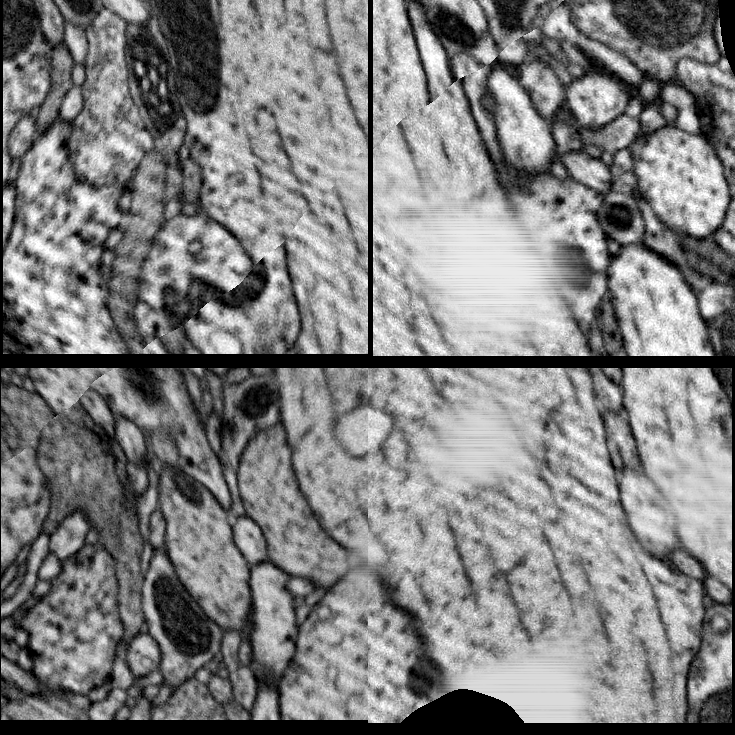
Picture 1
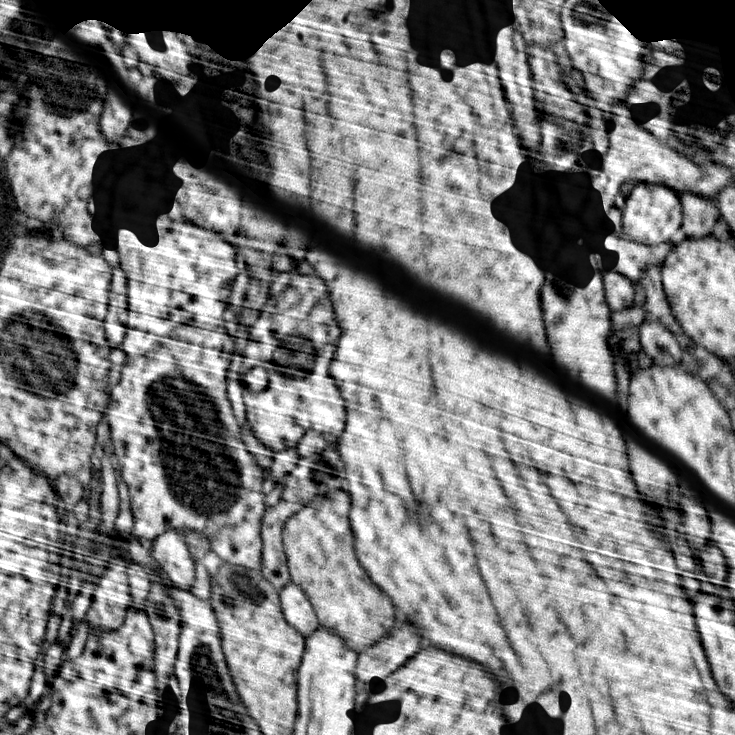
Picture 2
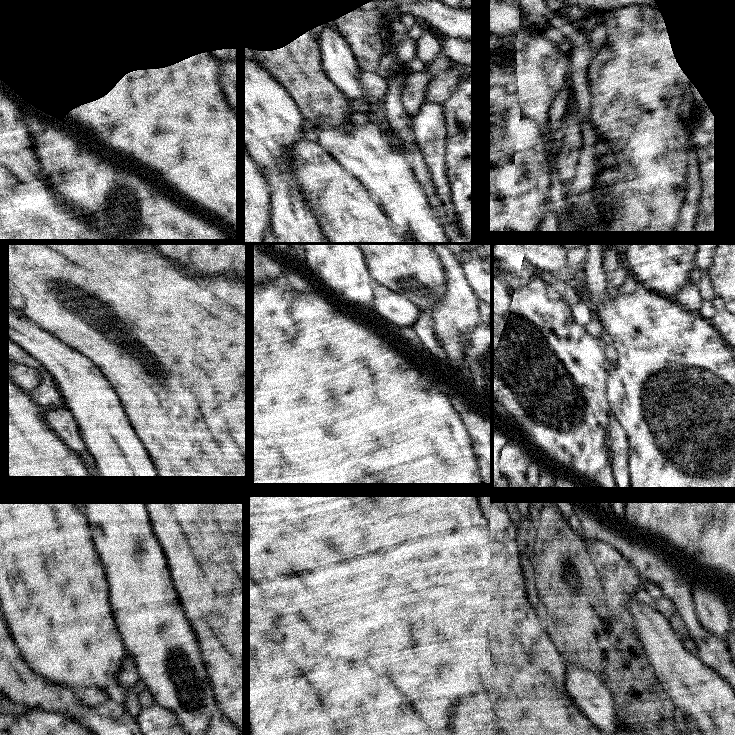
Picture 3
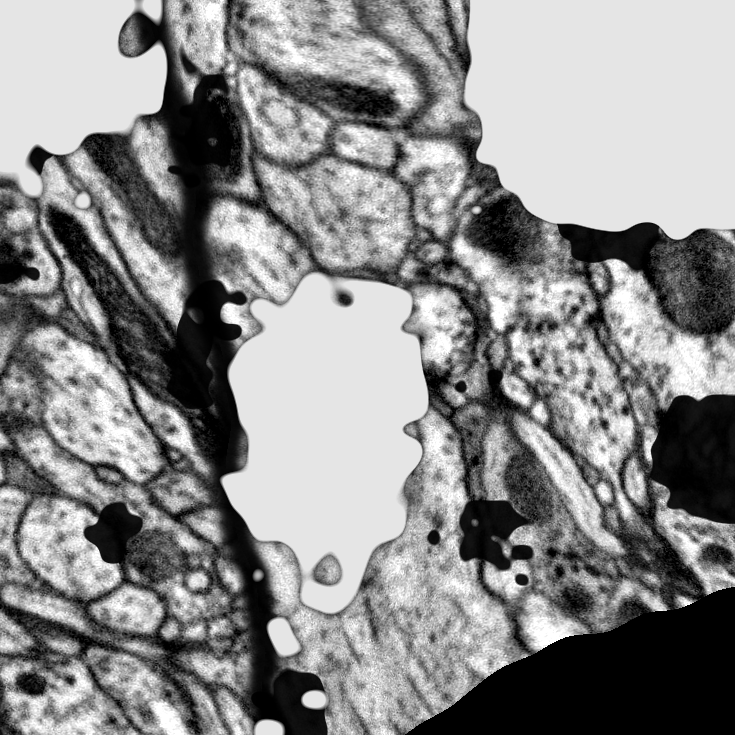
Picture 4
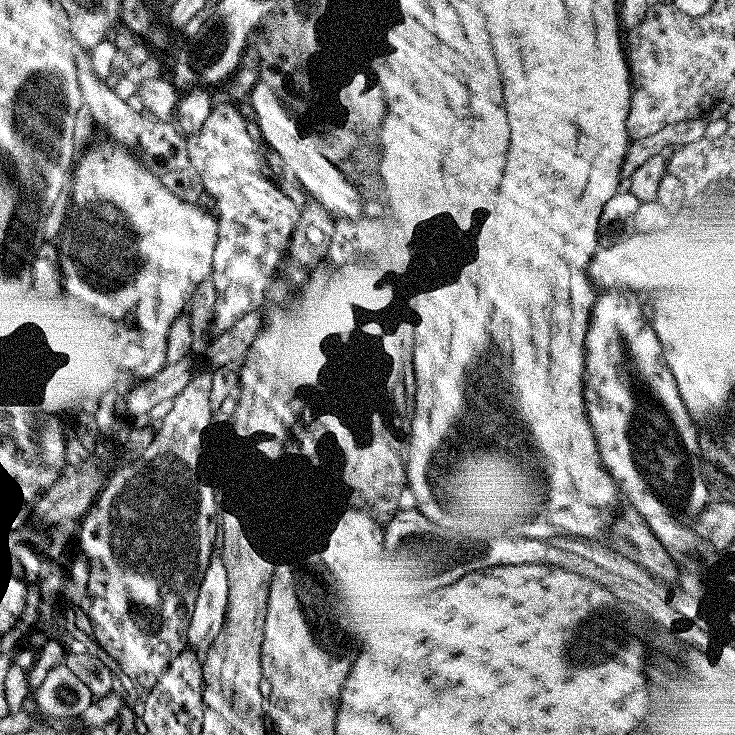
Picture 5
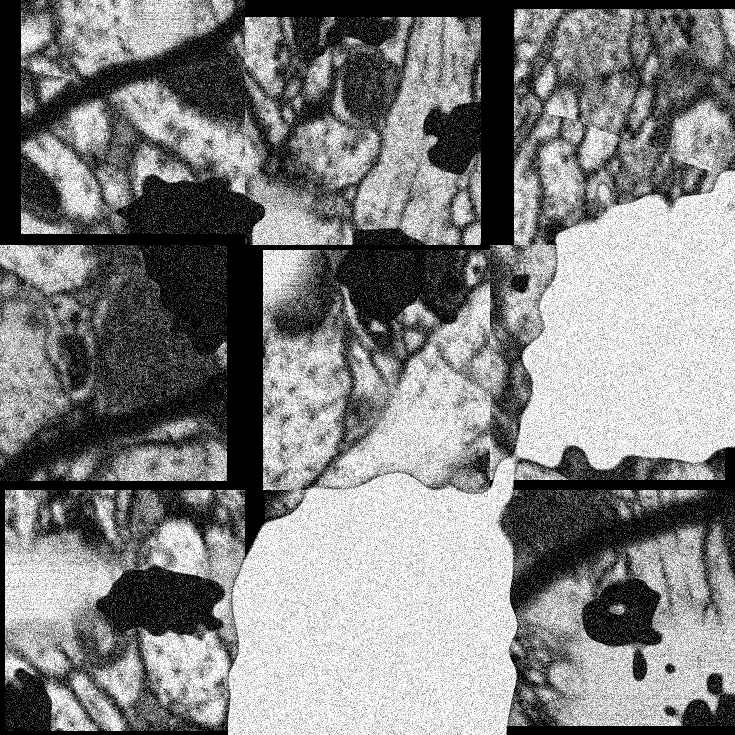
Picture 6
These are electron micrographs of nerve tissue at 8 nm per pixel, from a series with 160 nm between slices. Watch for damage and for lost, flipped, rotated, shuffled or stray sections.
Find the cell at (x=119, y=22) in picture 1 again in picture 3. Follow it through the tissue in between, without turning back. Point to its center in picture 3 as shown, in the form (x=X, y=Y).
(x=617, y=578)

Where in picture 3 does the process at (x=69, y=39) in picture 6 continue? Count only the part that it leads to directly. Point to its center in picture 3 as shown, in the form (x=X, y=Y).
(x=63, y=615)

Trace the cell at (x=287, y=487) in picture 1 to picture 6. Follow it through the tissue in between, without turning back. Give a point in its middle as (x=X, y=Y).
(x=22, y=393)

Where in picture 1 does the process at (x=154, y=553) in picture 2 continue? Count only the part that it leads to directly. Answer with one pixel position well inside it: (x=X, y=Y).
(x=132, y=442)

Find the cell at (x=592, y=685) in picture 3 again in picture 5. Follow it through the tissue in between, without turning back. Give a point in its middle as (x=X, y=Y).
(x=367, y=101)

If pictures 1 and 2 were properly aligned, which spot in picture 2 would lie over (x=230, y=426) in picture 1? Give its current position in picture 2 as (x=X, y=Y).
(x=282, y=504)

